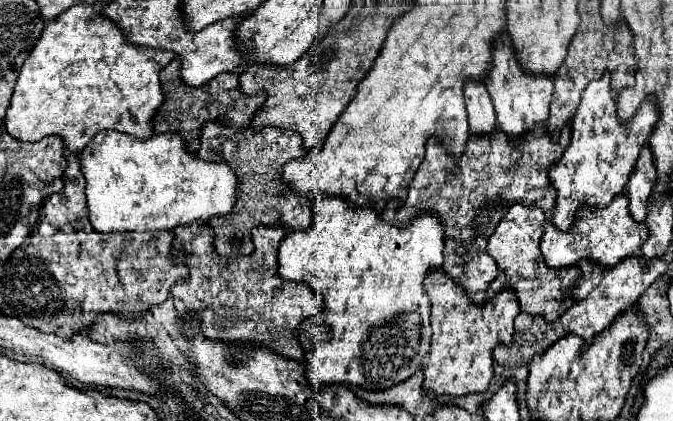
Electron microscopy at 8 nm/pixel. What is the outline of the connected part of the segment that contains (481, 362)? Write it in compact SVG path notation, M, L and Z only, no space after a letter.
M441 269L431 271L431 273L427 275L423 287L425 287L427 297L429 297L429 301L431 301L431 329L433 329L431 347L429 347L429 359L427 359L427 363L425 363L425 373L423 373L423 391L425 391L427 395L431 395L433 399L435 399L437 395L461 397L461 395L469 395L469 393L485 393L485 391L489 389L491 379L493 379L493 349L495 349L497 345L509 345L511 339L513 339L513 321L515 321L515 317L517 317L517 313L519 313L519 303L517 303L517 299L515 299L515 293L513 293L513 291L501 291L501 293L497 293L491 301L487 301L483 307L479 307L479 305L473 305L473 303L465 297L465 291L463 291L459 285L455 285Z

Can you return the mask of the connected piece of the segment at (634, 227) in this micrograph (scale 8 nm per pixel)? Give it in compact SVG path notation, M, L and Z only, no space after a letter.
M617 195L617 199L611 201L605 209L587 209L583 207L577 213L575 225L571 231L559 231L553 227L551 221L545 223L545 233L541 239L541 253L545 259L545 265L551 269L563 269L573 267L581 259L595 261L599 267L613 267L625 257L639 255L641 245L647 241L649 229L645 223L635 223L629 213L629 201L627 195Z

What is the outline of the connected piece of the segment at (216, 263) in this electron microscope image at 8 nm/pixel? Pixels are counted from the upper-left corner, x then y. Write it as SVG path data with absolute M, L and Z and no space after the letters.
M195 221L185 227L177 227L173 241L173 253L183 251L185 265L189 267L189 277L185 281L179 281L171 289L171 297L175 303L177 319L195 317L201 319L201 333L203 337L211 341L221 341L229 345L259 345L265 349L275 351L281 357L301 361L303 349L297 341L297 327L303 319L317 315L323 309L323 301L311 291L305 283L285 283L277 275L277 247L281 239L287 235L287 231L281 225L275 227L255 227L253 229L253 243L255 251L251 255L239 255L239 257L219 257L213 251L213 231L201 221Z

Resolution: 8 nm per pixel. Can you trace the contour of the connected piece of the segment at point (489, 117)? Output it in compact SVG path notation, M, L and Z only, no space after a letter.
M465 83L465 109L471 135L487 135L495 129L493 101L483 83Z

